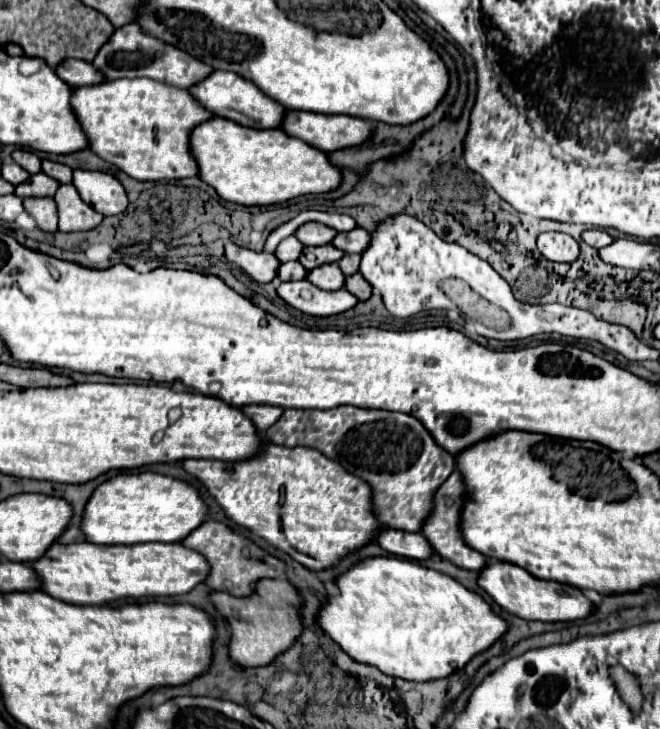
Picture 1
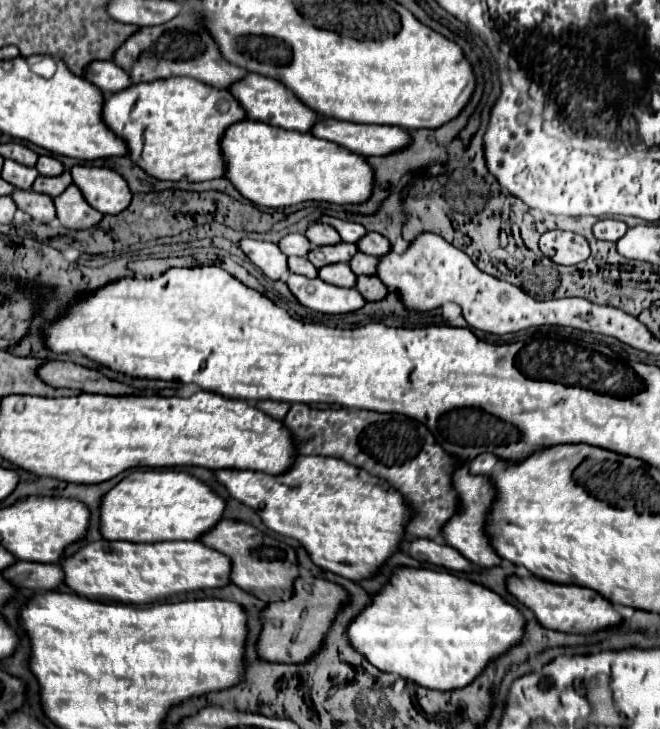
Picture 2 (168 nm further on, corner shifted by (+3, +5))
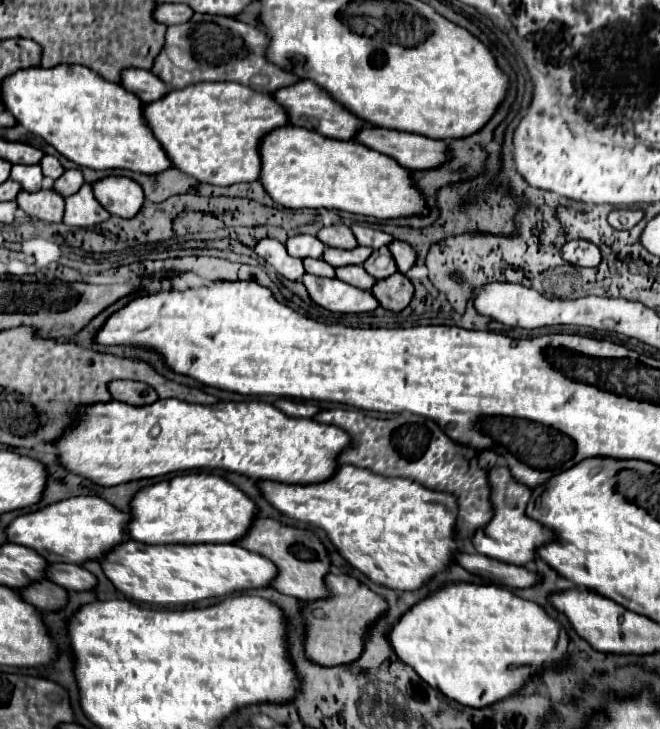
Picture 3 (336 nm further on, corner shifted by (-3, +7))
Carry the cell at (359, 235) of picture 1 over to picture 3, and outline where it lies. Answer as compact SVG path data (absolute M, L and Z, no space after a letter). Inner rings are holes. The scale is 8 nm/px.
M394 240L388 248L390 248L392 256L396 258L396 266L398 266L398 270L402 274L406 274L416 264L416 252L414 252L414 248L410 244L400 242L400 240Z

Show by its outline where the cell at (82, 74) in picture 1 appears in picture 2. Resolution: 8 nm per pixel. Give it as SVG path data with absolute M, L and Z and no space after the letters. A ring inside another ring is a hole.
M94 60L86 66L84 70L84 78L88 82L92 82L102 94L112 94L118 90L128 88L132 82L126 76L126 72L122 72L122 68L118 68L114 62L110 60Z

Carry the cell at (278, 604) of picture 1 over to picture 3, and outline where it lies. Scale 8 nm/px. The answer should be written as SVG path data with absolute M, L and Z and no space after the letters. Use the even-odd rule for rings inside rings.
M328 574L326 586L332 596L316 600L306 608L306 620L310 624L306 654L322 666L352 664L364 652L364 634L368 634L368 628L382 614L386 614L388 604L384 596L372 592L368 586L348 574Z

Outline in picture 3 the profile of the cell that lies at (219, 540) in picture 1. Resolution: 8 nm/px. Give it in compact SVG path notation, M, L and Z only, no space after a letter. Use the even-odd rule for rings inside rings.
M260 518L254 522L250 532L238 544L270 558L278 566L280 572L272 582L272 586L278 592L294 596L298 600L320 600L328 596L324 576L330 572L330 556L326 546L320 542L320 538L312 530L304 532L304 528L286 526L280 520Z

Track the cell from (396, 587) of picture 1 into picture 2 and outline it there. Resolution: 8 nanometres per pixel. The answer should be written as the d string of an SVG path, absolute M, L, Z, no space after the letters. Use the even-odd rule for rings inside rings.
M398 566L384 582L378 594L370 598L370 604L358 612L348 624L348 638L356 652L366 656L382 672L398 674L418 686L434 690L454 690L470 684L488 664L488 660L500 656L522 638L524 618L496 592L482 584L460 578L452 572L438 572L428 568Z

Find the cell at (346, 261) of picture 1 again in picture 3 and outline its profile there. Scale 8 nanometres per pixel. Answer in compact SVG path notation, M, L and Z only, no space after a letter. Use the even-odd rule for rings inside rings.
M380 248L380 250L374 250L372 252L372 258L368 258L364 264L364 270L370 274L370 276L374 276L376 280L382 280L382 278L388 278L390 274L394 274L394 272L398 272L398 268L396 268L396 262L394 262L394 256L388 252L388 248ZM386 256L388 258L388 262L380 262L382 258Z

